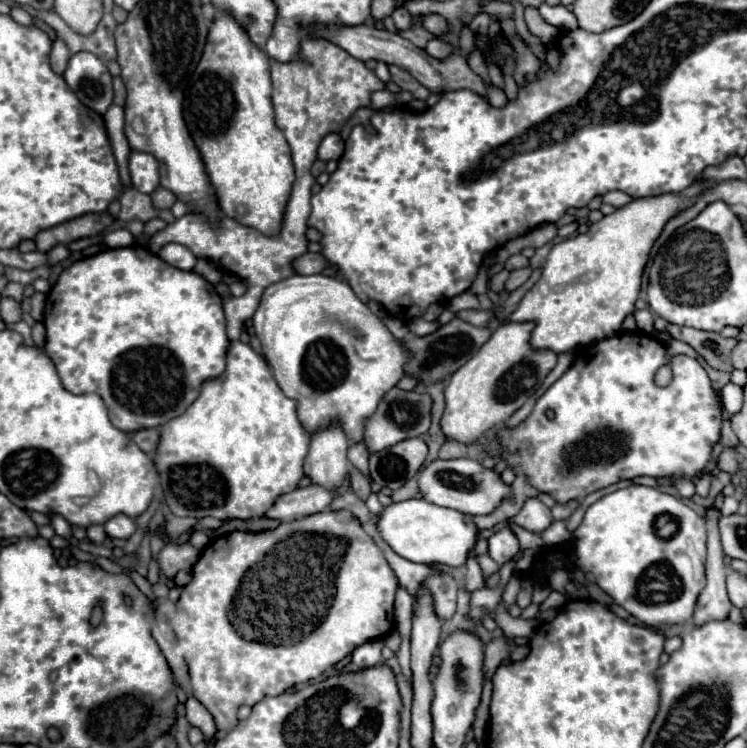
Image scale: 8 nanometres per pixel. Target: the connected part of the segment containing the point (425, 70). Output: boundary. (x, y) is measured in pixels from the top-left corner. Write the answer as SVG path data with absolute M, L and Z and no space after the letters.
M316 26L312 30L314 34L322 36L322 38L328 38L330 42L338 44L340 48L344 48L348 54L352 54L354 58L358 60L382 60L386 64L396 64L404 70L408 70L420 84L424 84L426 88L430 88L430 92L442 92L442 90L460 90L460 88L468 88L468 90L474 90L482 96L486 96L486 86L482 82L482 78L478 74L474 74L466 62L466 56L474 50L474 34L470 28L464 28L462 30L462 36L460 36L460 52L448 56L446 60L436 60L432 56L428 56L422 48L416 48L412 42L404 40L400 34L392 34L388 30L382 30L382 28L374 28L374 26L352 26L352 28L322 28L322 26Z

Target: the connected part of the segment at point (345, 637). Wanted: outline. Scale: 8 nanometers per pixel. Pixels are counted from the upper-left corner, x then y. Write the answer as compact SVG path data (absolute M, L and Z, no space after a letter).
M326 510L312 516L304 516L300 520L292 520L288 524L280 524L274 530L264 532L230 532L226 536L220 536L212 540L200 554L200 560L192 568L192 580L182 588L182 596L176 602L176 616L172 622L172 630L176 632L178 646L182 650L182 656L186 658L190 666L190 678L192 678L192 691L194 698L198 698L208 712L214 716L218 730L230 732L238 724L238 708L242 704L256 704L266 696L278 696L288 686L304 684L312 678L318 678L324 674L330 666L338 664L342 658L346 658L350 652L354 652L360 644L376 638L384 638L394 630L394 596L398 588L398 578L394 570L388 566L382 550L376 546L372 536L368 536L360 524L360 520L350 510Z

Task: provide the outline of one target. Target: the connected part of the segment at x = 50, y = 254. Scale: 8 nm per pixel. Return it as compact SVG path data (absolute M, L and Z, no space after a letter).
M56 244L56 248L52 248L52 250L46 252L48 266L54 266L54 264L58 264L60 260L64 260L64 258L68 258L68 256L70 256L70 250L68 250L64 244Z

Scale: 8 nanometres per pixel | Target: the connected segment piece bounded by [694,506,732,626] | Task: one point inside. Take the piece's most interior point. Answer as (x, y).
(713, 604)

